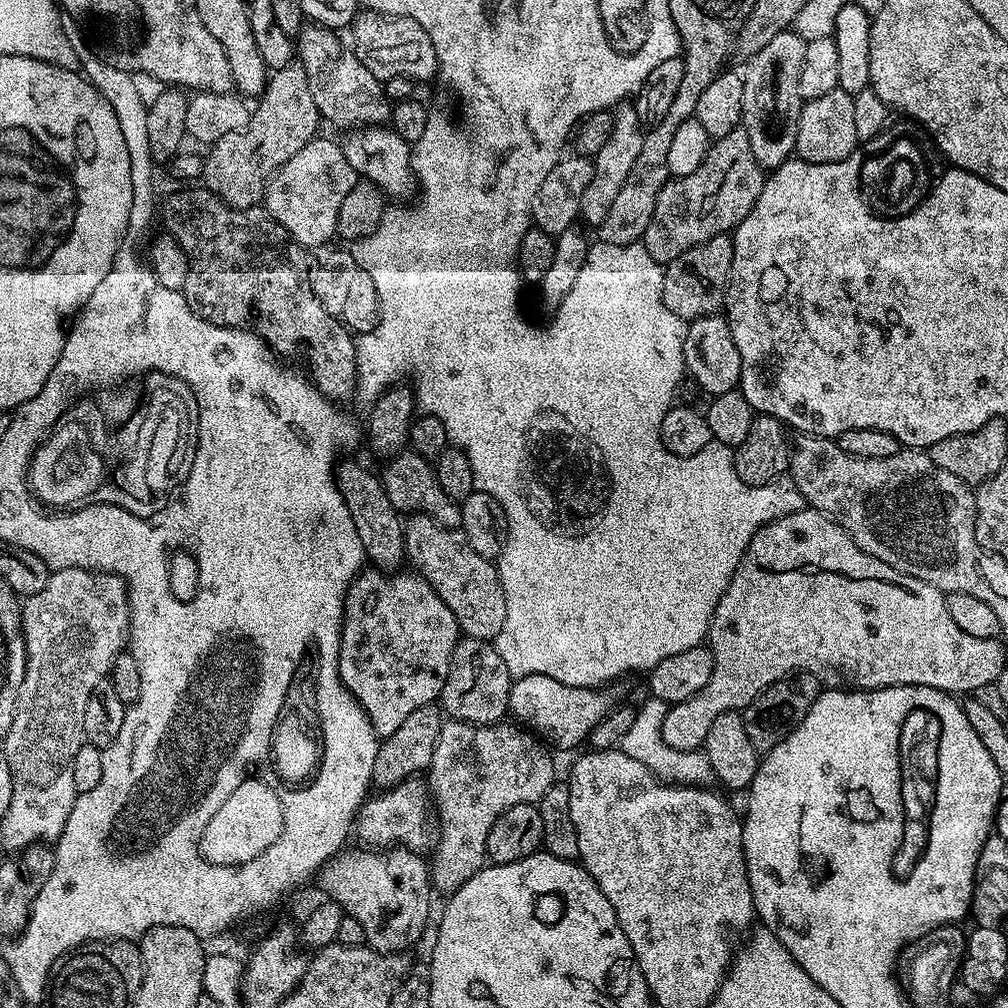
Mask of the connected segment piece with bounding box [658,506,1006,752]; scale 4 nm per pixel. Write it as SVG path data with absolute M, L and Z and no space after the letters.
M805 506L794 514L786 514L786 518L771 520L752 536L750 546L744 551L744 557L740 559L738 570L734 570L734 578L730 578L730 586L726 586L726 594L722 594L708 627L706 644L712 649L714 658L714 670L710 674L710 682L706 682L706 686L702 690L698 690L698 694L694 694L688 700L683 700L681 704L671 705L665 711L668 713L660 720L658 740L659 743L670 746L679 752L694 752L703 749L706 734L710 734L710 726L714 726L714 718L718 718L718 714L740 712L747 708L750 702L754 702L757 696L761 692L765 692L776 680L781 680L783 676L797 670L814 674L820 679L821 685L832 690L871 690L913 684L914 686L937 688L940 692L949 694L961 694L960 692L974 694L982 686L995 684L998 674L1002 674L1006 660L1004 660L1004 648L1000 643L999 639L970 638L970 634L966 634L966 630L961 630L958 622L954 622L954 618L950 618L945 593L939 592L934 586L930 586L910 574L902 574L898 570L894 570L894 566L866 554L836 519L826 512L817 512L815 508Z

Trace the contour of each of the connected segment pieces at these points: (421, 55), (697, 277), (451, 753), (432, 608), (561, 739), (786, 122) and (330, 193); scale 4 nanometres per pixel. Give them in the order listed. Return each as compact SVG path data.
M364 10L352 21L351 32L350 44L356 57L382 82L395 76L409 76L414 81L423 82L437 75L436 51L430 42L430 34L426 34L426 30L410 17Z
M731 235L715 236L674 258L666 265L662 282L662 298L666 307L678 318L691 322L703 316L715 316L725 307L728 279L732 273L734 246Z
M451 718L441 723L438 742L434 746L434 758L426 770L426 783L434 801L434 816L438 821L438 835L430 856L430 879L437 893L455 892L473 874L485 867L486 834L490 834L490 826L494 826L501 814L510 810L510 806L539 805L542 794L546 794L546 790L557 783L556 764L548 757L549 749L531 731L515 723L508 723L467 724Z
M364 570L357 575L344 595L344 624L340 628L340 681L362 706L377 737L394 734L418 706L436 704L450 670L452 655L462 633L450 606L438 598L423 578L407 576L404 570L389 574L384 570Z
M542 674L526 675L513 681L508 709L521 725L530 729L549 745L574 748L587 741L593 726L609 712L610 704L603 692L605 691L600 688L566 686L565 683Z
M789 30L778 34L778 38L768 43L767 46L762 46L762 50L758 50L758 54L747 57L745 68L742 68L744 77L744 85L742 86L742 127L746 130L746 134L750 134L750 146L754 146L754 158L758 158L761 168L771 170L778 167L779 164L784 164L796 151L796 135L798 134L798 118L800 117L800 109L802 101L800 91L798 90L798 78L802 74L802 60L806 58L806 42L800 37L795 30Z
M317 138L302 146L294 158L287 160L273 174L264 192L263 207L292 235L303 248L323 249L328 239L336 236L338 209L346 194L356 185L354 166L346 162L346 154L339 143Z

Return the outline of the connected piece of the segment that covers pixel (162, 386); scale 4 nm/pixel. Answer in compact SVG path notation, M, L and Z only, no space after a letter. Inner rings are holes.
M149 372L133 380L136 380L133 384L109 396L78 401L56 421L46 439L36 449L28 469L31 495L41 505L49 504L52 510L72 510L94 504L119 504L128 512L139 513L144 510L140 508L149 504L152 510L156 510L162 504L160 496L167 497L168 488L175 489L190 474L196 443L200 437L200 415L194 394L186 382L164 372ZM111 404L129 404L132 408L140 404L140 413L129 424L120 424L112 433L108 433L104 429L104 411Z

